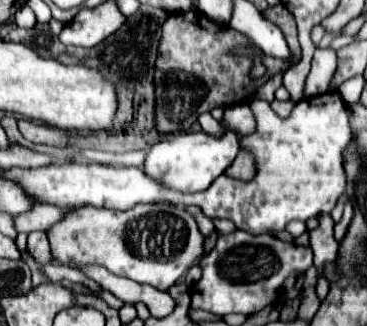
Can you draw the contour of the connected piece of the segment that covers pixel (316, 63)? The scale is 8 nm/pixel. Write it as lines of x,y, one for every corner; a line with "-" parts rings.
328,48
316,50
314,58
312,58
312,72
308,74
308,80
304,86
306,98
328,92
328,86
330,86
334,72
336,72
334,50
328,50

